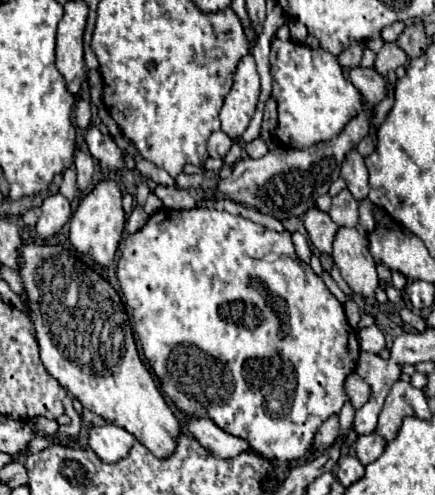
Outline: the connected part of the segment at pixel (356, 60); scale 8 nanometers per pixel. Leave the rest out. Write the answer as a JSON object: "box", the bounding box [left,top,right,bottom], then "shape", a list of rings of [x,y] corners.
{"box":[338,44,362,68],"shape":[[[356,44],[348,50],[344,50],[340,56],[338,56],[338,62],[342,64],[342,68],[352,68],[352,66],[358,66],[360,64],[360,58],[362,58],[362,44]]]}

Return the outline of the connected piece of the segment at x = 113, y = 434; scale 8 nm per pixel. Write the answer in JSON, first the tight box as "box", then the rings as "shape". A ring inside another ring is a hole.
{"box":[90,424,136,464],"shape":[[[106,424],[90,430],[90,448],[106,464],[114,464],[128,456],[136,438],[116,424]]]}

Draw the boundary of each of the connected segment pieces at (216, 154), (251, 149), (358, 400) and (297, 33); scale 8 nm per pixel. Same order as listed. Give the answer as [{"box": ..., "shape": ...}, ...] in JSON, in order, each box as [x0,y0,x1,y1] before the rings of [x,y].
[{"box":[208,130,232,158],"shape":[[[222,130],[212,132],[212,136],[208,138],[208,154],[212,158],[224,158],[226,152],[230,150],[230,146],[232,146],[232,138],[228,134],[224,134]]]},{"box":[246,136,268,158],"shape":[[[258,136],[256,140],[252,140],[252,142],[246,144],[246,152],[248,152],[248,156],[252,156],[252,158],[260,158],[260,156],[264,156],[264,154],[268,152],[268,144],[264,142],[262,136]]]},{"box":[346,372,372,408],"shape":[[[354,372],[354,374],[350,374],[350,376],[346,378],[346,392],[348,392],[348,396],[350,396],[352,406],[354,406],[354,408],[360,408],[360,406],[368,400],[368,396],[370,396],[372,390],[368,388],[368,382]]]},{"box":[288,20,308,44],"shape":[[[290,20],[290,22],[288,22],[288,28],[290,28],[290,36],[292,36],[294,42],[300,42],[300,44],[302,44],[302,42],[306,40],[308,30],[306,30],[304,24],[300,24],[300,22],[296,22],[296,20]]]}]

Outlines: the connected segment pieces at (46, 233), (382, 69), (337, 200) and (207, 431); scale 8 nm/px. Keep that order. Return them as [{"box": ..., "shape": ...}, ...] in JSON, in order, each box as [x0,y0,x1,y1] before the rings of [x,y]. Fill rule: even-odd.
[{"box":[36,194,72,238],"shape":[[[54,194],[48,196],[42,204],[42,216],[36,222],[36,234],[40,238],[52,238],[56,232],[60,232],[60,228],[68,222],[72,210],[70,210],[70,202],[62,196],[62,194]]]},{"box":[374,42,408,74],"shape":[[[388,42],[378,52],[376,62],[374,62],[374,70],[380,74],[388,74],[388,72],[396,70],[398,66],[404,66],[406,60],[408,60],[406,52],[402,48],[398,48],[394,42]]]},{"box":[328,188,358,226],"shape":[[[348,188],[332,198],[332,208],[328,214],[338,226],[358,226],[358,202]]]},{"box":[188,418,250,458],"shape":[[[188,418],[188,428],[194,438],[216,458],[234,458],[240,452],[250,450],[246,440],[220,430],[210,418]]]}]

